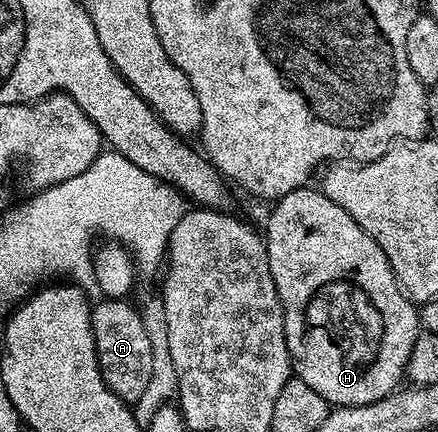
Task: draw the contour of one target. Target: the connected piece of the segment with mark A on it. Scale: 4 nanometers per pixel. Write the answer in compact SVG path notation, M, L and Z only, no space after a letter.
M102 298L101 304L96 304L91 313L91 329L95 337L95 349L99 357L99 369L103 373L103 381L125 403L135 405L143 393L147 393L147 384L151 381L151 361L153 350L151 349L151 337L147 337L145 322L141 320L140 310L132 307L124 298Z

